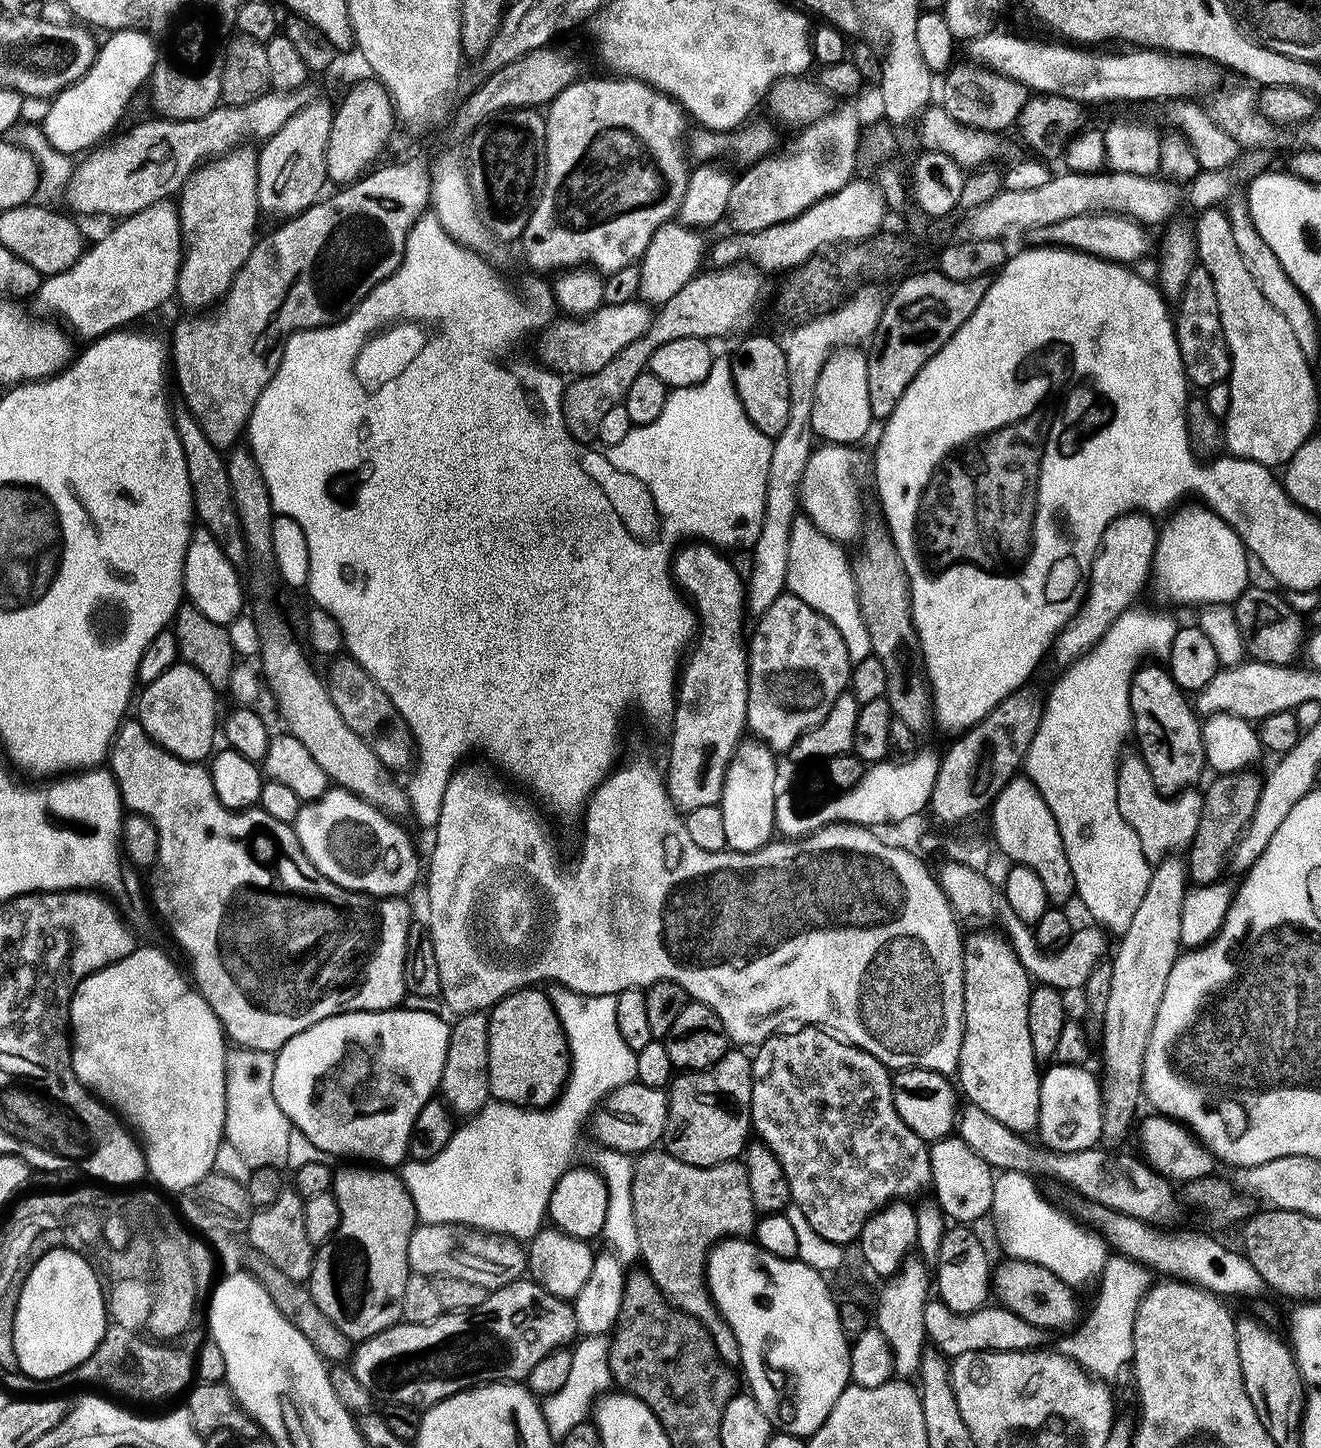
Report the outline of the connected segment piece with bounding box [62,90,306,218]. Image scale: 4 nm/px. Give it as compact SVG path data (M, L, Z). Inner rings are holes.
M269 90L265 96L260 96L254 102L242 106L217 106L213 112L202 118L193 120L151 118L152 120L146 121L145 124L136 124L129 132L121 131L107 142L97 144L87 153L81 159L85 160L73 167L72 176L63 188L62 198L74 211L81 212L84 216L116 216L115 218L133 216L155 204L171 201L201 164L222 157L224 153L231 152L244 143L256 142L252 140L266 141L275 132L282 130L288 119L304 107L306 103L304 94L300 90L286 93Z

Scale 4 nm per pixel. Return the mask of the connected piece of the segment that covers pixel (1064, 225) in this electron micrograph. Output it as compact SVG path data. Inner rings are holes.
M1088 213L1075 215L1060 223L1036 227L1028 234L1029 243L1034 246L1064 247L1089 253L1101 260L1113 263L1134 264L1148 250L1145 227L1131 217L1119 213Z

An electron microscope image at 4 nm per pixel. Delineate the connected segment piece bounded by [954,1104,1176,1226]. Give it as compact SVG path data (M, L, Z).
M968 1104L959 1113L954 1128L960 1139L993 1170L1000 1172L1021 1172L1031 1177L1053 1176L1069 1184L1079 1197L1093 1200L1115 1212L1124 1212L1130 1218L1143 1220L1145 1224L1159 1225L1176 1212L1176 1192L1168 1177L1153 1171L1152 1165L1139 1155L1127 1156L1124 1152L1107 1152L1104 1146L1078 1150L1077 1152L1056 1152L1031 1144L1027 1135L1002 1126L996 1118L990 1118L986 1110Z

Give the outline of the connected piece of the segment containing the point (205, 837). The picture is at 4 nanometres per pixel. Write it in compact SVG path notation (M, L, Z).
M128 718L121 724L112 740L106 764L116 780L125 809L137 816L147 816L158 834L158 854L150 869L152 877L146 880L147 899L148 896L152 899L153 910L164 919L169 934L176 939L177 946L188 955L188 964L192 967L191 983L210 1006L210 1010L214 1010L225 1037L233 1045L275 1054L291 1036L326 1018L343 1012L387 1012L405 999L406 938L408 925L413 919L407 899L399 896L365 896L362 892L351 892L330 882L330 878L323 876L314 866L314 862L306 858L293 825L278 822L278 818L270 818L270 814L266 814L259 806L239 810L222 806L214 790L211 771L203 763L183 760L155 744L142 730L139 719Z

